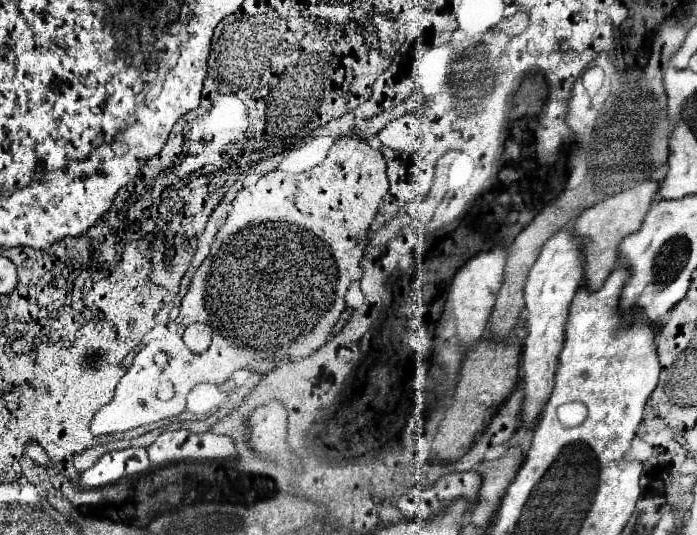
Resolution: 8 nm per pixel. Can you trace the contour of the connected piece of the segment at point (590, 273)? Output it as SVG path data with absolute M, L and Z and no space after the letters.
M652 178L638 182L636 186L622 190L614 196L608 196L606 200L594 204L592 208L584 210L576 222L574 222L574 232L580 236L590 238L590 244L584 246L584 256L586 256L586 286L590 290L598 290L602 288L604 280L610 276L610 272L616 268L616 260L618 260L618 244L622 242L624 236L628 236L630 232L636 232L646 216L646 212L650 210L654 196L658 194L660 184Z

